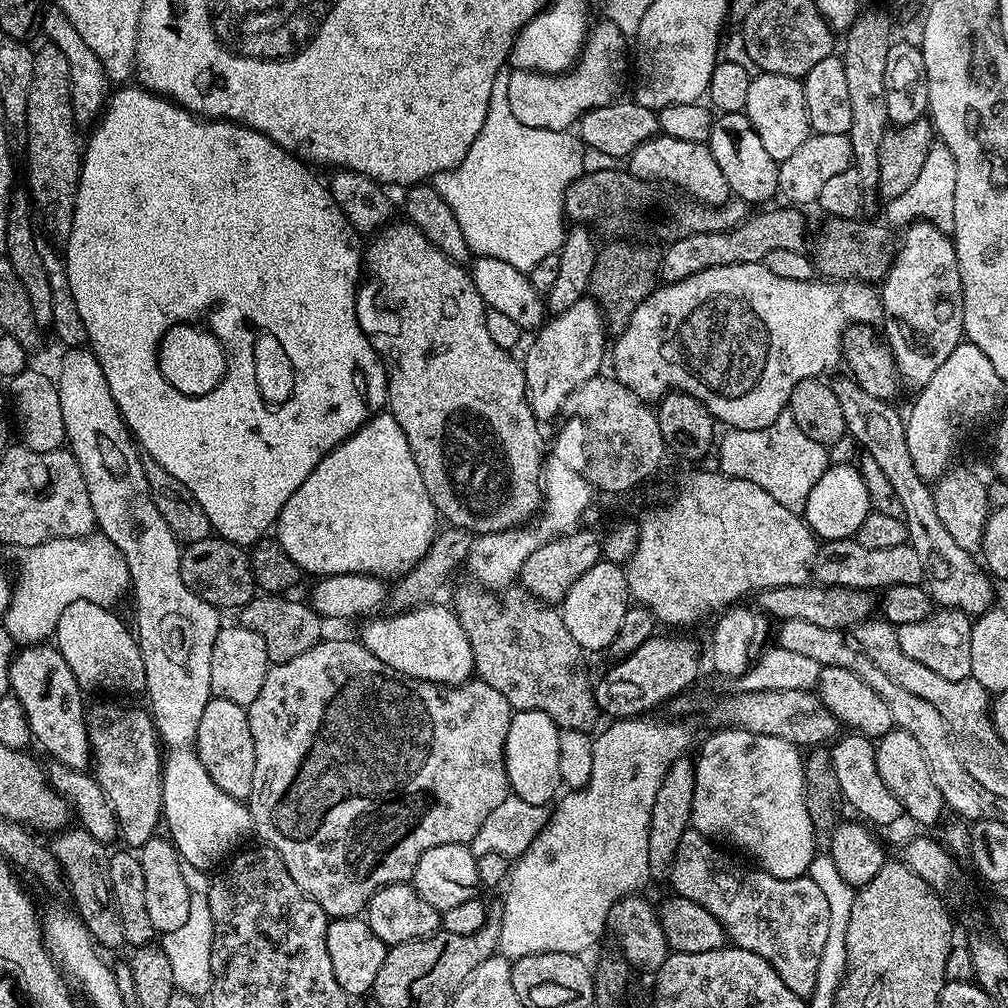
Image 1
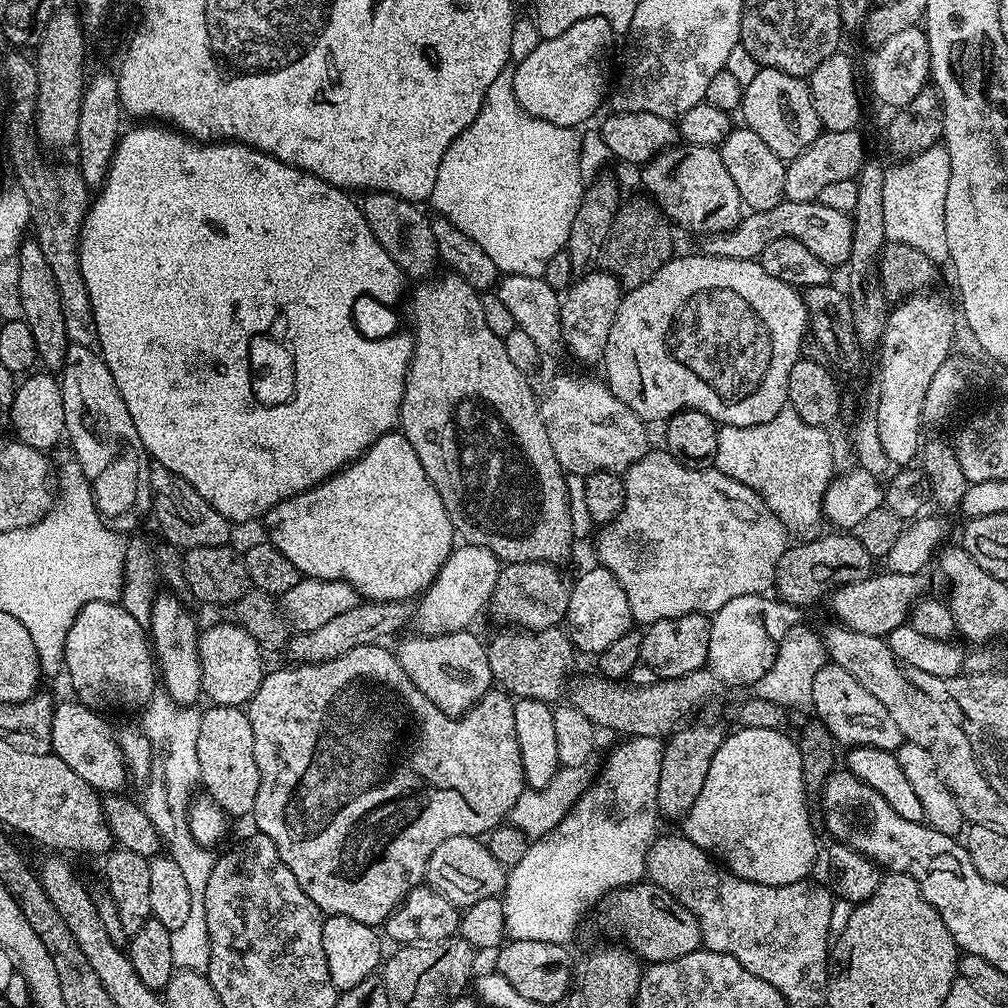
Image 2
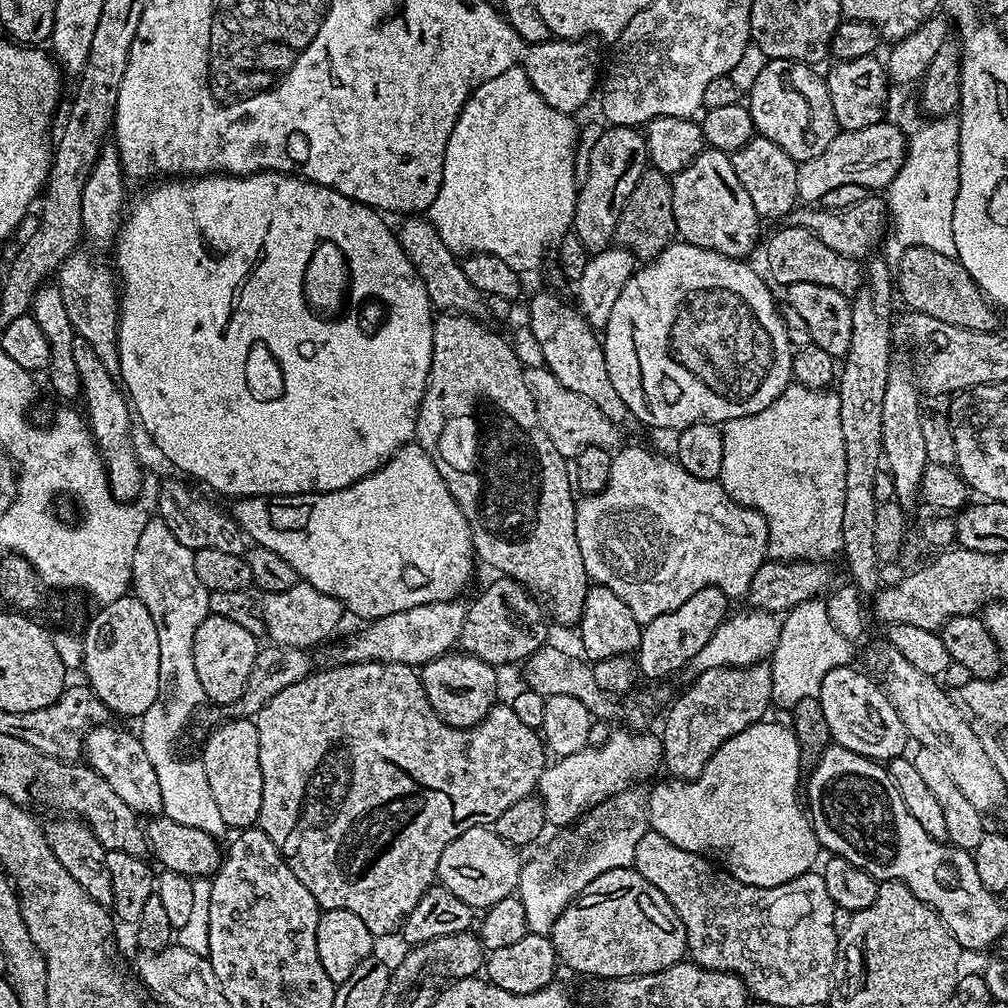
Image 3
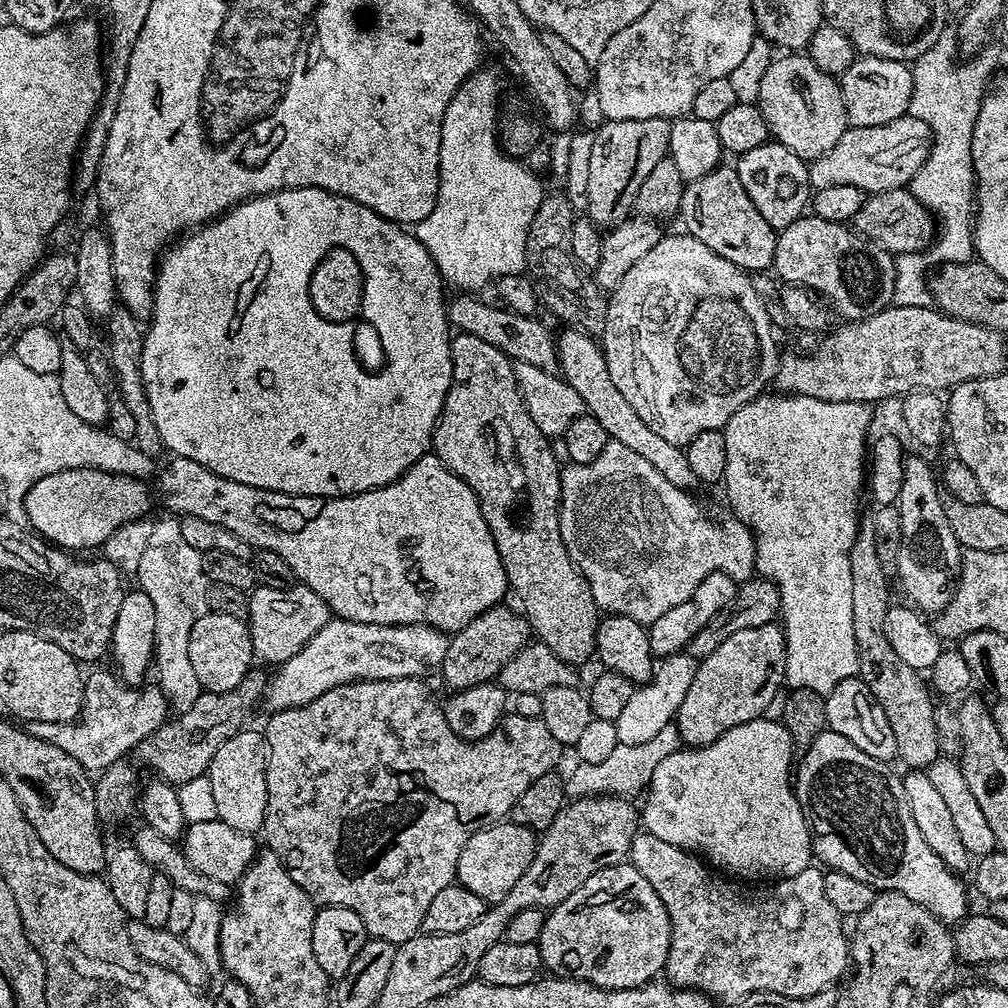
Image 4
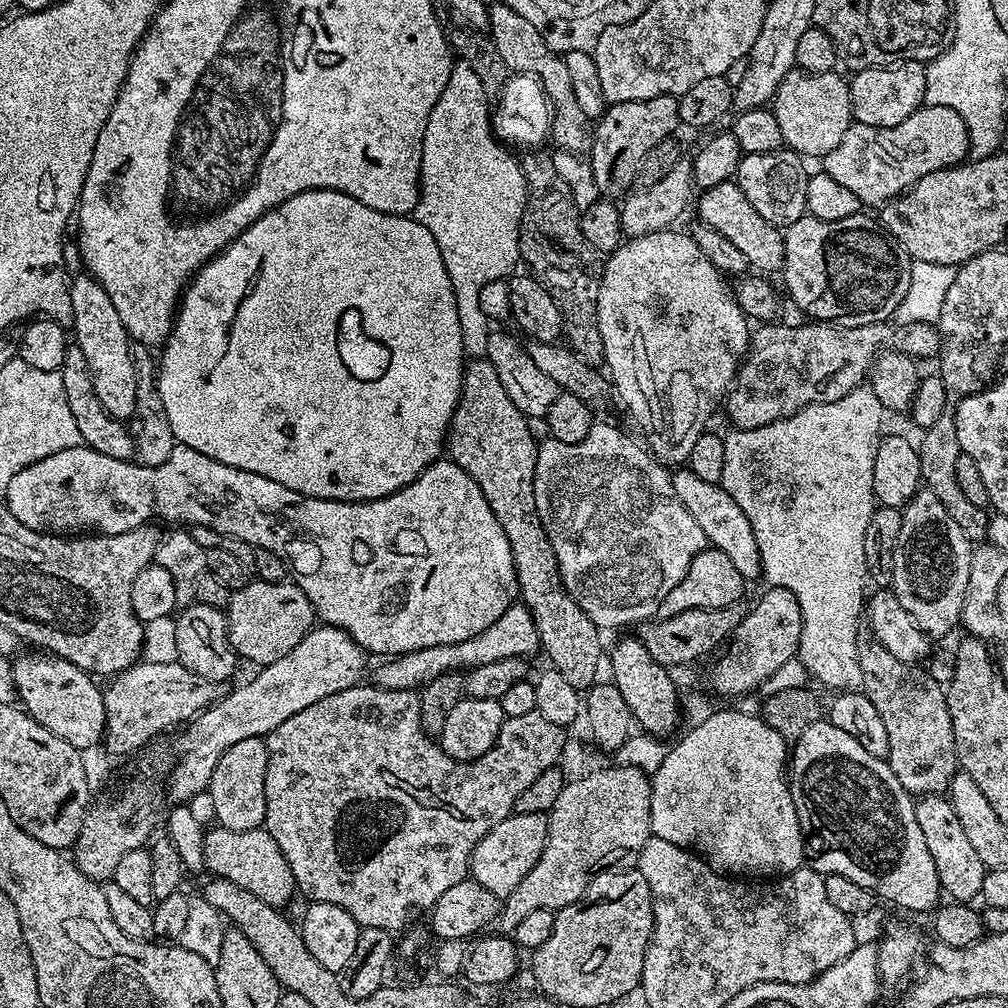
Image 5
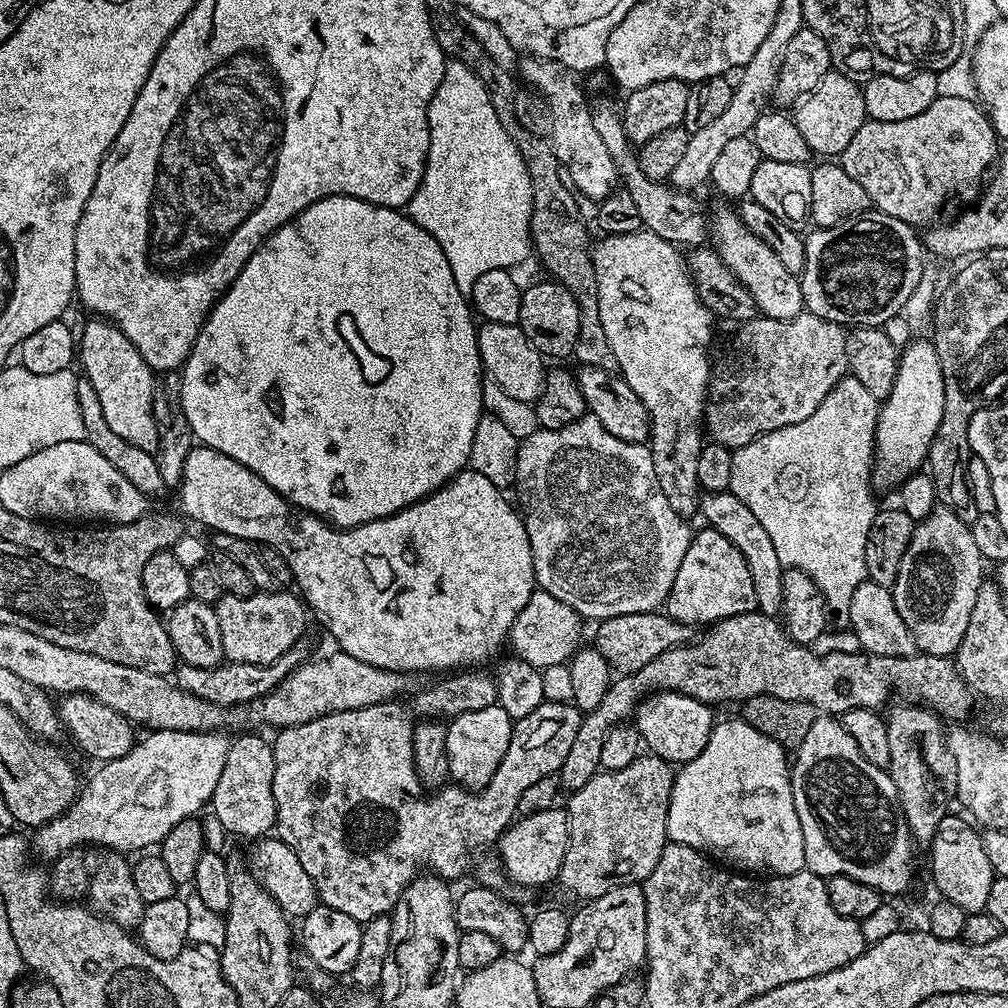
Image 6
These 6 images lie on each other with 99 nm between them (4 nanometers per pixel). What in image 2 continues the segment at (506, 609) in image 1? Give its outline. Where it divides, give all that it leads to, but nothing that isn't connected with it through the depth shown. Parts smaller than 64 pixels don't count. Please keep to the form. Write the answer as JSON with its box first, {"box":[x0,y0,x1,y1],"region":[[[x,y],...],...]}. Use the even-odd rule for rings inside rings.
{"box":[486,627,576,704],"region":[[[557,627],[544,628],[538,632],[512,628],[500,631],[502,632],[494,635],[492,640],[489,639],[486,646],[493,681],[517,699],[536,700],[547,704],[559,701],[576,658],[575,647],[567,635]]]}

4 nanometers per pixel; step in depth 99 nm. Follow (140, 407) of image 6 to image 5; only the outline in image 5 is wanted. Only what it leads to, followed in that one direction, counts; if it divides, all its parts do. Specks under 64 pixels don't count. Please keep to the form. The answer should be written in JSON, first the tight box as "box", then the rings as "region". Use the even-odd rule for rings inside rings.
{"box":[68,274,138,421],"region":[[[81,274],[71,277],[68,293],[72,303],[70,332],[74,337],[74,346],[82,350],[82,355],[86,357],[86,366],[90,366],[90,378],[94,381],[98,399],[102,401],[102,406],[106,406],[106,414],[116,420],[131,421],[136,416],[138,378],[132,357],[134,344],[126,326],[122,326],[122,318],[118,318],[118,310],[114,310],[110,294],[102,290],[93,276]]]}

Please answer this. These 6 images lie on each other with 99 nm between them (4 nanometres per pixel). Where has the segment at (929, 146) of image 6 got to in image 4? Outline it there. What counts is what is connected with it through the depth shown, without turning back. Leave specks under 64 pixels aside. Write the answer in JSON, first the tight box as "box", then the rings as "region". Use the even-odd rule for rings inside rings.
{"box":[808,116,932,194],"region":[[[903,116],[886,126],[849,127],[847,132],[817,160],[808,164],[808,177],[813,189],[826,186],[858,186],[865,194],[885,192],[911,185],[914,174],[926,162],[932,149],[932,131],[926,122]]]}

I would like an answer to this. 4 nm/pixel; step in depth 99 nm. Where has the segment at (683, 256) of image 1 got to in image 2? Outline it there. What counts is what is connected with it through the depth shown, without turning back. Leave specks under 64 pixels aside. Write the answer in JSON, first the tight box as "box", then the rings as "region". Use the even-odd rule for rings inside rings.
{"box":[703,200,852,269],"region":[[[785,200],[770,210],[748,212],[735,224],[729,232],[715,232],[712,236],[703,237],[703,255],[718,258],[738,258],[739,260],[755,260],[778,238],[798,238],[806,250],[814,253],[829,269],[847,265],[852,249],[852,218],[842,210],[833,210],[822,206],[819,202],[790,202]]]}

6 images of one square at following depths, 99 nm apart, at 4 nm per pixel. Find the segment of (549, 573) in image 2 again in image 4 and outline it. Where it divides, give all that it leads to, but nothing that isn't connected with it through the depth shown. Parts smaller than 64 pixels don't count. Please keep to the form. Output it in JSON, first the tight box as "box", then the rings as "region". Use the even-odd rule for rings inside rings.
{"box":[438,606,530,693],"region":[[[497,606],[478,614],[474,622],[462,626],[462,630],[451,633],[446,650],[446,658],[442,658],[438,676],[444,679],[449,693],[461,692],[470,686],[486,684],[499,677],[500,670],[518,650],[529,643],[530,629],[528,621],[515,607]]]}

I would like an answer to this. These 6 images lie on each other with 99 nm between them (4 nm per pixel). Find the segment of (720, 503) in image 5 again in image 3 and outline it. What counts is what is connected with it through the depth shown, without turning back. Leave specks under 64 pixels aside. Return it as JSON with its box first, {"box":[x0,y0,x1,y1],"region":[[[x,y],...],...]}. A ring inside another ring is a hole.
{"box":[528,292,634,430],"region":[[[540,292],[528,304],[528,328],[540,347],[543,367],[549,368],[554,378],[566,386],[566,390],[582,394],[582,398],[594,402],[594,406],[598,406],[598,410],[602,410],[610,422],[627,430],[634,424],[634,417],[626,402],[618,398],[614,382],[610,382],[610,370],[606,370],[606,354],[601,337],[584,321],[584,315],[569,304],[559,300],[552,292]]]}

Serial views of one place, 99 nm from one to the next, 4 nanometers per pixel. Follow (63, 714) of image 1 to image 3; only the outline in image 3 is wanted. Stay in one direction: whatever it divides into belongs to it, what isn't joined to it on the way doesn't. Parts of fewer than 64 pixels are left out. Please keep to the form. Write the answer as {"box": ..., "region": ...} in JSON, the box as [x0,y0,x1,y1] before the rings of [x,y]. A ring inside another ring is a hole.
{"box":[82,722,164,817],"region":[[[105,722],[93,727],[83,737],[82,752],[86,757],[86,764],[100,774],[126,806],[130,806],[141,817],[161,815],[164,811],[162,786],[158,786],[158,774],[154,762],[150,762],[150,754],[146,754],[135,731],[123,732],[122,729],[111,728],[110,725],[111,723]]]}

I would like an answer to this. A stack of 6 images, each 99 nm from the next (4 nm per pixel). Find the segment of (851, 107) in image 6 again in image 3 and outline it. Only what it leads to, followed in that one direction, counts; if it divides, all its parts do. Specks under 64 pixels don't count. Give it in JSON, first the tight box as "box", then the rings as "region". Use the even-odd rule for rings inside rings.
{"box":[746,60,841,161],"region":[[[771,60],[754,81],[752,89],[746,92],[746,107],[750,110],[750,118],[754,118],[757,133],[765,136],[774,146],[782,146],[786,154],[794,161],[809,160],[822,154],[830,142],[834,142],[837,132],[841,131],[834,118],[834,106],[830,104],[830,90],[827,79],[816,73],[817,69],[802,61]]]}

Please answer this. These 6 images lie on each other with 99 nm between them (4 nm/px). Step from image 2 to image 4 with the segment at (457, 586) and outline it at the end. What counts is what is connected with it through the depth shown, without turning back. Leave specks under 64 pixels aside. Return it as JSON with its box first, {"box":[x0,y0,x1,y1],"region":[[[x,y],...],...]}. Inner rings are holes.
{"box":[262,618,449,713],"region":[[[329,618],[326,626],[294,654],[286,663],[279,665],[276,672],[267,681],[262,697],[268,703],[269,713],[281,712],[287,708],[300,708],[318,698],[318,694],[326,694],[326,690],[334,690],[334,686],[352,684],[356,680],[397,680],[398,678],[424,678],[427,672],[435,673],[440,667],[442,658],[446,658],[449,637],[431,628],[429,624],[399,624],[398,626],[378,626],[350,622],[339,618]]]}

